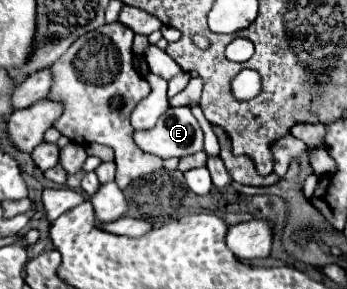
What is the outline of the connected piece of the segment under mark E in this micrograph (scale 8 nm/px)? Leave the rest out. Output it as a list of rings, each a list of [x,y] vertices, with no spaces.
[[[170,107],[156,127],[134,131],[134,141],[142,151],[162,159],[184,157],[204,149],[202,127],[188,107]]]

